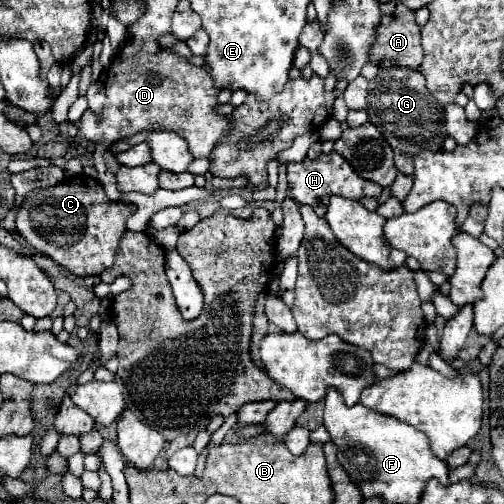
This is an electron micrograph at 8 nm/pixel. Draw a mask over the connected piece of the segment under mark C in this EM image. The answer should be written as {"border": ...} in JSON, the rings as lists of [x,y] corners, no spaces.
{"border":[[[80,175],[48,189],[30,191],[24,197],[22,207],[16,215],[16,229],[36,251],[50,255],[50,259],[54,259],[58,265],[68,269],[72,275],[86,277],[86,275],[100,275],[104,269],[112,265],[114,253],[118,249],[118,241],[126,231],[126,217],[128,217],[126,203],[124,205],[112,203],[98,181]]]}

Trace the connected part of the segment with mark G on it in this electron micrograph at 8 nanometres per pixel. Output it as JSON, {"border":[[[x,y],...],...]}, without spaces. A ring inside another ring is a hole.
{"border":[[[406,67],[380,69],[378,75],[370,81],[366,111],[370,123],[378,125],[378,129],[390,143],[394,151],[394,163],[400,173],[414,173],[414,157],[420,151],[442,149],[442,143],[446,139],[444,107],[438,101],[434,101],[432,93],[428,93],[420,71]]]}

